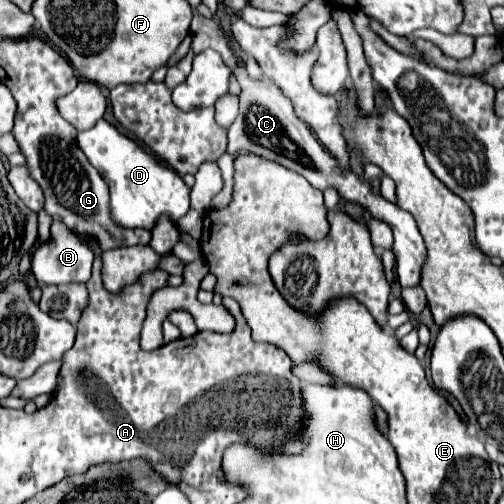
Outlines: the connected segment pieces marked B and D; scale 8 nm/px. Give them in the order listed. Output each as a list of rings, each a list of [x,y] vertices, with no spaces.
[[[53,222],[51,224],[51,240],[37,244],[35,252],[31,254],[31,272],[39,286],[47,284],[71,284],[71,282],[87,282],[91,276],[93,266],[93,252],[91,248],[65,224]]]
[[[99,120],[93,128],[77,134],[77,144],[87,160],[105,178],[111,194],[111,214],[119,226],[147,228],[151,230],[161,214],[167,214],[173,222],[189,210],[189,188],[169,166],[157,162],[157,158],[143,150],[135,140],[117,132],[107,120]]]

